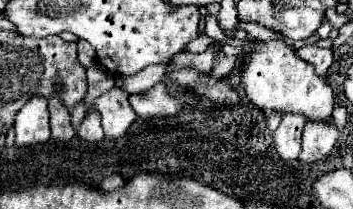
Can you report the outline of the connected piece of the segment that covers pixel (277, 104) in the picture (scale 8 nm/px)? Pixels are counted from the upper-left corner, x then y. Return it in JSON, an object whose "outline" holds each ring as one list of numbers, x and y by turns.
{"outline":[[282,38,252,40,252,52,246,52,240,66,240,80,248,98,258,108,276,110,280,114,294,112,312,120,330,120,334,110,334,94,328,82,314,72,312,64,306,64,296,50]]}

